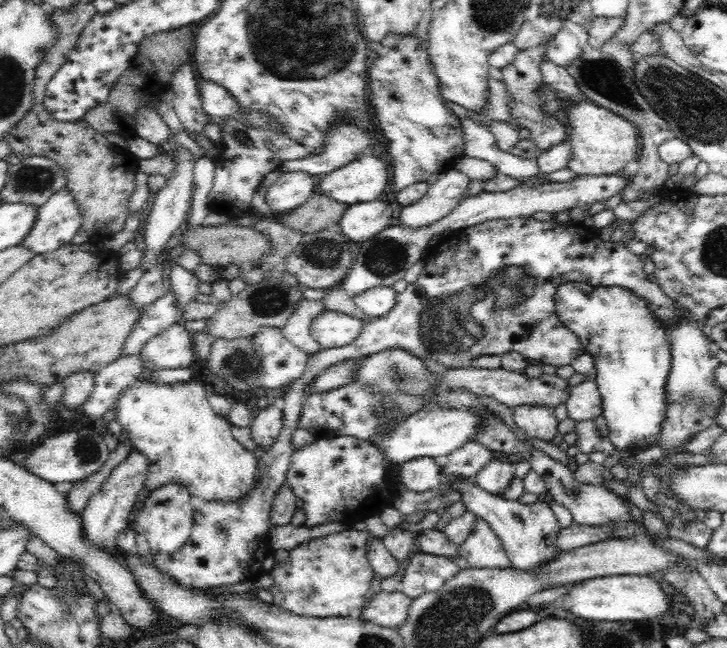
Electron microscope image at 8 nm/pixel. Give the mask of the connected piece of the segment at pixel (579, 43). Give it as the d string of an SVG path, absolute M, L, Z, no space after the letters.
M564 20L561 29L551 38L544 59L548 62L567 68L584 54L588 33L582 25Z

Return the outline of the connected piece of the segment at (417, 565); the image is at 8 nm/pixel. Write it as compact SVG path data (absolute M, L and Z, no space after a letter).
M420 552L410 554L398 590L411 599L430 591L436 592L446 580L456 576L458 570L450 557Z

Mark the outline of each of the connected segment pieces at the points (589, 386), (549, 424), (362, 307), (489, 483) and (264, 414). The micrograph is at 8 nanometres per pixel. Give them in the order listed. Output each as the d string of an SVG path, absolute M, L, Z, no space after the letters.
M591 379L572 386L565 405L567 418L576 423L598 418L602 412L599 389Z
M521 405L512 408L516 426L530 438L539 438L551 442L556 434L557 420L555 408L544 408L536 405Z
M376 286L350 297L352 303L362 314L370 320L384 317L394 306L397 294L391 287Z
M492 458L473 477L475 483L487 493L498 494L508 488L514 475L514 466L508 461Z
M269 404L258 412L258 416L253 418L250 426L251 435L258 446L266 449L274 444L284 428L283 415L284 410Z

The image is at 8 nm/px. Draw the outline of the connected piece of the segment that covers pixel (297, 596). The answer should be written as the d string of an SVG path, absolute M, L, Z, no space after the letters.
M344 526L334 534L314 539L304 543L289 552L285 562L270 562L267 572L274 580L270 590L273 594L273 602L290 612L305 617L344 617L354 615L364 606L370 580L374 571L366 558L367 540L371 537L364 531Z

